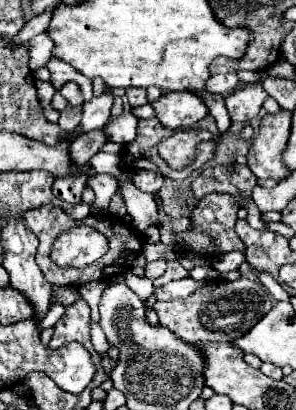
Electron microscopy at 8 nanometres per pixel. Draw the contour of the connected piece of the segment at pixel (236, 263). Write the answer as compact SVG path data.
M233 251L228 254L215 256L212 259L212 266L221 273L238 270L245 261L244 252Z

